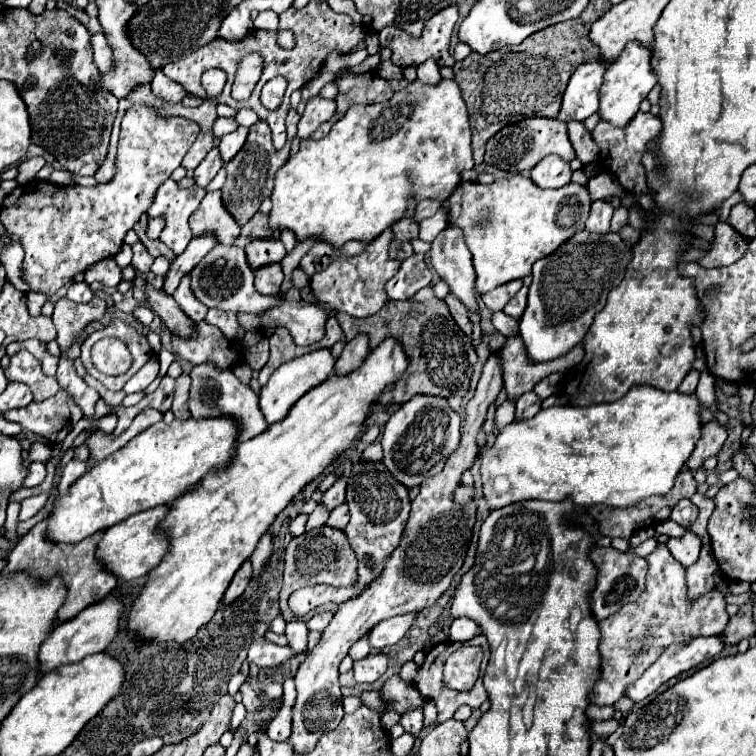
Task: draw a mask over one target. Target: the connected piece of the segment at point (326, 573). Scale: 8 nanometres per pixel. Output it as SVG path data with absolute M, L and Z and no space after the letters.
M321 526L311 532L301 534L299 538L293 538L285 550L285 570L283 570L283 590L281 590L281 612L285 620L297 620L297 616L289 610L287 600L289 596L303 588L303 586L351 586L357 580L357 560L355 554L351 554L351 548L347 544L347 536L343 530Z

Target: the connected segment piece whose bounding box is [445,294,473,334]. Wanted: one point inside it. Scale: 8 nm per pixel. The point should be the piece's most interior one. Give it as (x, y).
(458, 311)

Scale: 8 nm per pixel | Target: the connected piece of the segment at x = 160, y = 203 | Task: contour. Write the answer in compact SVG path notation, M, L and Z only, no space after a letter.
M167 179L155 192L153 204L147 216L165 216L165 228L159 236L176 256L184 252L193 238L189 217L199 207L205 190L191 186L189 190L179 190L177 182Z

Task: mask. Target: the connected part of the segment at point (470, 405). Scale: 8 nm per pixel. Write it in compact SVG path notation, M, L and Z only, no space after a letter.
M491 354L483 366L477 390L465 406L465 422L459 446L449 456L445 468L437 476L431 476L427 482L421 484L419 496L411 502L411 516L401 536L399 548L387 558L383 576L375 584L371 584L371 588L363 592L363 596L357 596L355 600L349 600L339 606L337 614L323 630L319 644L307 654L305 662L299 666L295 674L297 702L293 706L293 734L289 736L289 742L293 744L297 754L309 752L309 748L315 746L325 732L331 732L339 726L339 720L343 718L343 706L337 670L353 642L369 634L371 628L375 628L381 620L433 606L447 592L455 574L461 570L473 536L477 504L457 504L453 502L453 492L461 484L461 474L473 466L479 454L477 430L485 422L487 406L497 398L499 390L503 388L501 378L501 356Z

